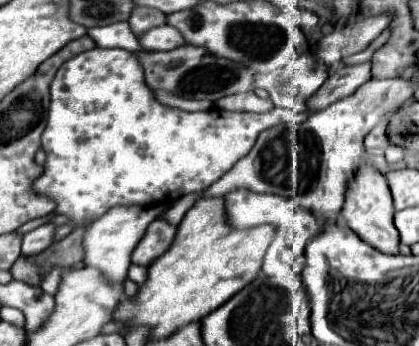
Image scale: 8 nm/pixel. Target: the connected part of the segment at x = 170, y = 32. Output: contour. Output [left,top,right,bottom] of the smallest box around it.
[139,24,185,52]

